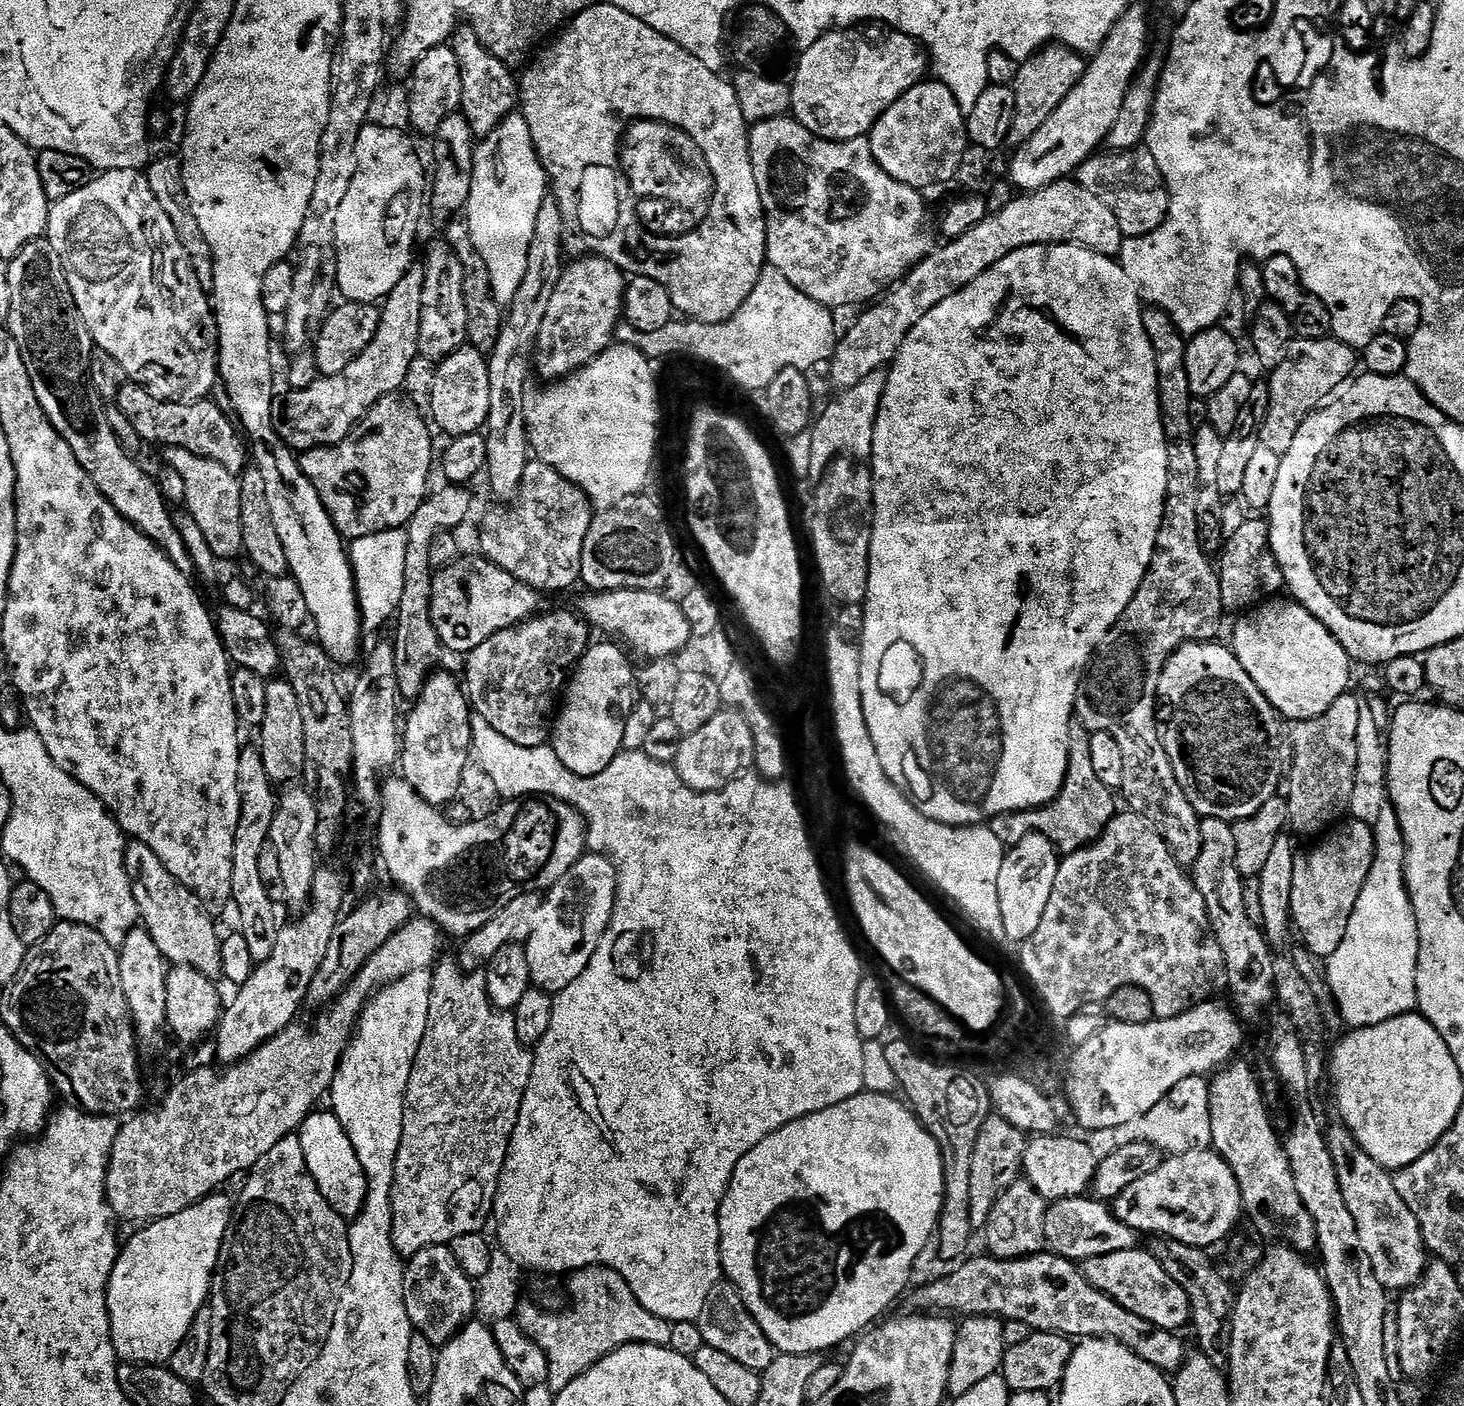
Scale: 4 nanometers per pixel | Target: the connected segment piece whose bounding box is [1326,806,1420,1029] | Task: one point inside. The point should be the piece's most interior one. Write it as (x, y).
(1373, 974)

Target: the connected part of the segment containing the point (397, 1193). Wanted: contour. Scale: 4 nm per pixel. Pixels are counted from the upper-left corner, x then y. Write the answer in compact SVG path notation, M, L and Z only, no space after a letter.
M444 958L435 965L432 972L430 1018L426 1022L426 1034L422 1038L422 1046L414 1058L414 1066L404 1099L402 1142L398 1146L396 1184L392 1188L392 1245L404 1258L411 1258L423 1248L429 1248L435 1244L451 1245L454 1238L462 1238L462 1234L480 1232L487 1220L489 1223L492 1216L492 1204L496 1201L502 1166L508 1157L508 1147L512 1141L514 1126L518 1122L518 1114L522 1110L522 1098L526 1094L526 1086L530 1082L530 1074L532 1073L533 1053L530 1051L529 1045L523 1044L518 1038L518 1030L514 1030L514 1018L511 1012L501 1012L490 1002L490 998L486 994L486 982L479 971L467 972L457 961L456 964L454 961Z

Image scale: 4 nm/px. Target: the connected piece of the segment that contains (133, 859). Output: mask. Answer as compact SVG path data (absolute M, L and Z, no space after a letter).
M132 840L125 847L124 861L142 926L150 938L154 938L165 960L172 966L194 966L194 970L206 974L206 978L219 981L224 975L220 949L222 936L216 933L216 924L211 920L213 917L206 911L205 905L191 890L182 886L182 882L178 882L170 870L166 870L162 858L158 858L158 854L154 854L154 850L150 850L150 846L142 841Z

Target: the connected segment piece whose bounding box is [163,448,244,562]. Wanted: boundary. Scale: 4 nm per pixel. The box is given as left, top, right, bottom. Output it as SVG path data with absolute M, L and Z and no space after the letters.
M169 448L163 453L165 465L178 470L186 485L186 498L183 507L187 515L198 522L198 530L202 530L206 542L210 542L210 550L214 550L217 561L232 560L244 552L242 538L242 486L240 476L230 474L226 466L218 466L210 458L202 458L185 448Z

